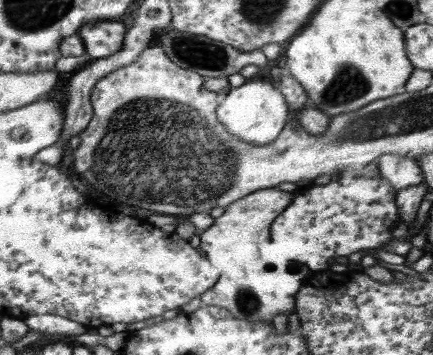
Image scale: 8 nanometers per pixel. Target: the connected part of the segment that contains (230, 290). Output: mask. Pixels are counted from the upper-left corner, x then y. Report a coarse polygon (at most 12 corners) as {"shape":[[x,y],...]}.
{"shape":[[254,191],[200,236],[220,278],[199,295],[234,319],[295,311],[314,273],[271,244],[295,197]]}

